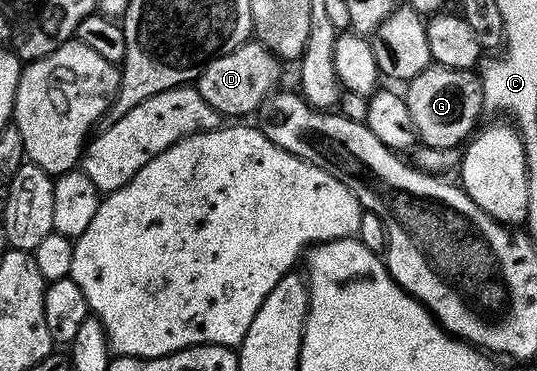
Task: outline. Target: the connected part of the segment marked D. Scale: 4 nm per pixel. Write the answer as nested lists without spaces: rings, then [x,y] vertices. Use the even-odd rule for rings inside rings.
[[[242,41],[231,53],[215,57],[201,70],[195,80],[199,96],[207,101],[211,109],[222,117],[228,115],[249,115],[260,108],[264,99],[278,90],[281,79],[282,60],[256,41]]]

